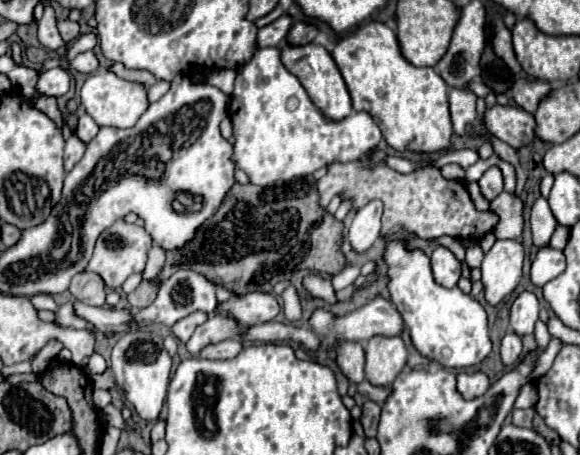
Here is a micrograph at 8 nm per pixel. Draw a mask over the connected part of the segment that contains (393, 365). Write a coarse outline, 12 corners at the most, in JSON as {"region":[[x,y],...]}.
{"region":[[399,336],[367,342],[365,378],[391,386],[405,368]]}

